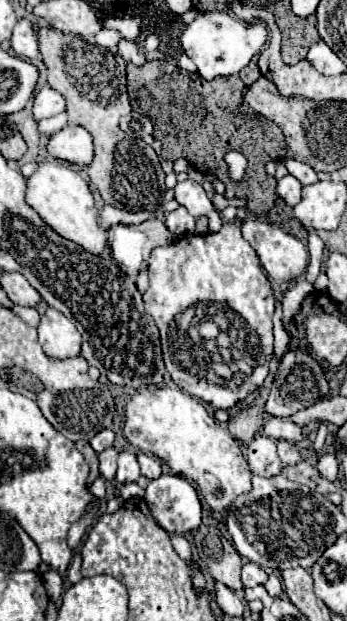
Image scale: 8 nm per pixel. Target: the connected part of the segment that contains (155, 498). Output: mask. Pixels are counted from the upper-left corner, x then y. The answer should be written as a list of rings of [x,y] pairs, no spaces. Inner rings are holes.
[[[160,475],[150,481],[144,495],[152,517],[168,533],[186,535],[202,523],[202,505],[194,487],[180,475]]]

